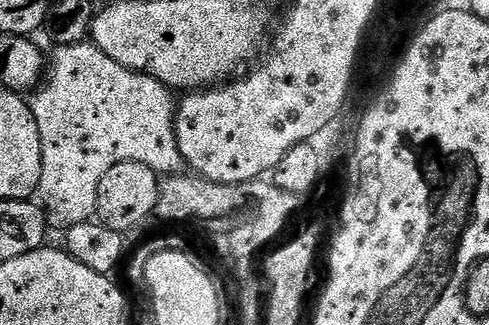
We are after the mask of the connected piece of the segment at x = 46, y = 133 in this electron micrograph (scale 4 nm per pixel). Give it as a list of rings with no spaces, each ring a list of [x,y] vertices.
[[[91,41],[66,45],[65,47],[57,46],[55,50],[56,52],[50,55],[50,62],[47,64],[46,74],[43,76],[40,86],[31,92],[30,106],[42,141],[42,177],[40,178],[38,202],[44,208],[44,215],[48,218],[49,228],[61,227],[61,229],[67,229],[74,225],[89,222],[96,215],[98,185],[102,185],[102,177],[106,177],[106,173],[110,173],[110,169],[114,169],[114,165],[141,163],[150,169],[154,169],[157,175],[167,177],[181,174],[185,170],[186,164],[182,153],[178,149],[178,137],[176,136],[177,104],[174,99],[172,103],[173,92],[167,85],[146,73],[126,69],[126,65],[118,65],[118,61],[114,61],[114,57],[106,57],[106,53],[102,53],[102,49],[98,49],[96,44]]]

